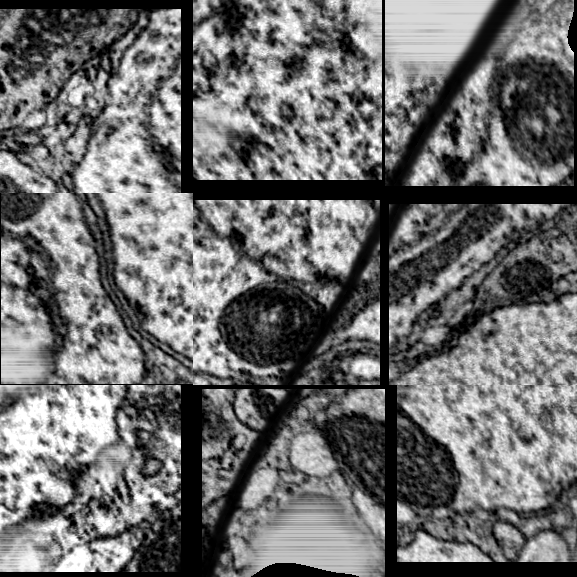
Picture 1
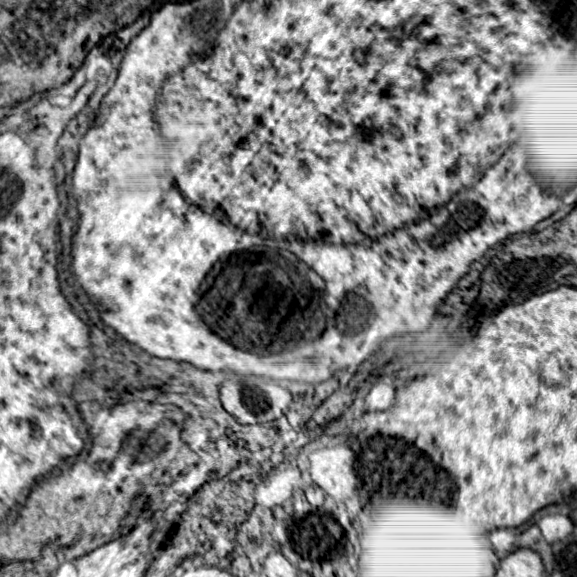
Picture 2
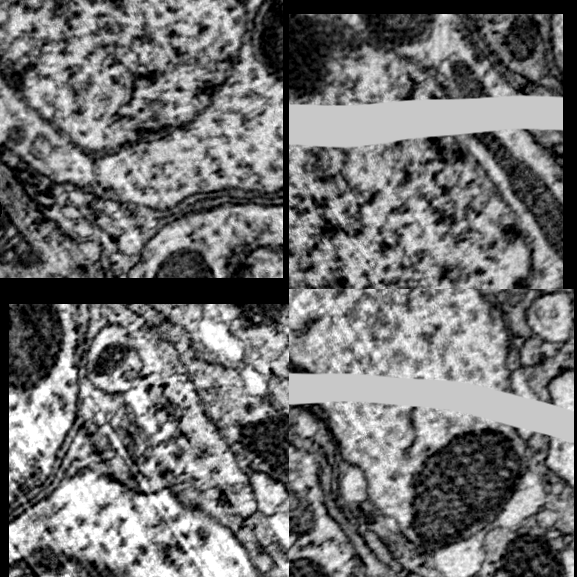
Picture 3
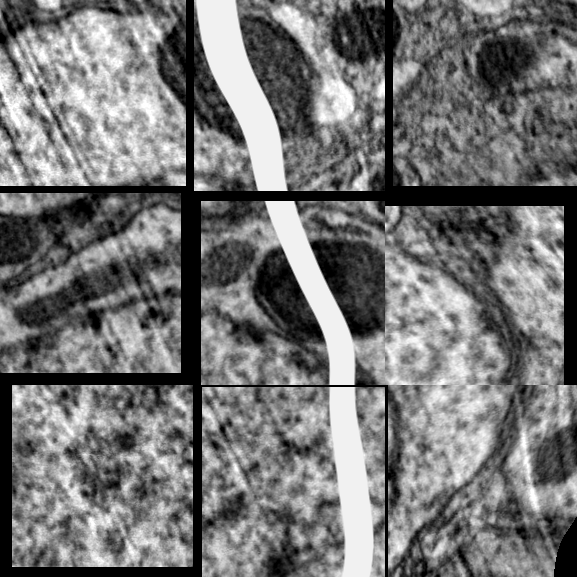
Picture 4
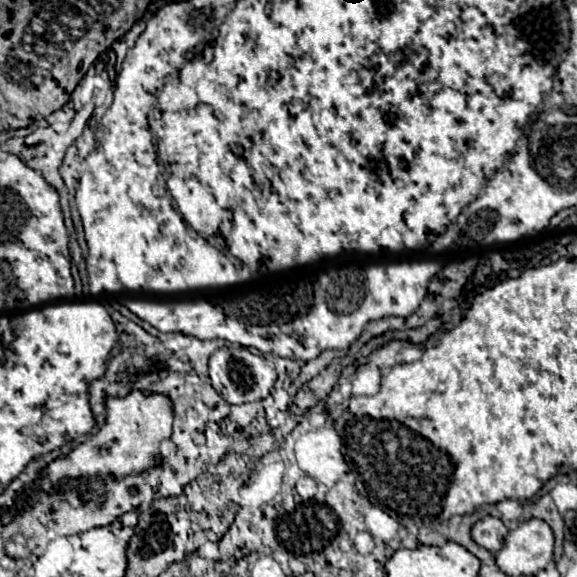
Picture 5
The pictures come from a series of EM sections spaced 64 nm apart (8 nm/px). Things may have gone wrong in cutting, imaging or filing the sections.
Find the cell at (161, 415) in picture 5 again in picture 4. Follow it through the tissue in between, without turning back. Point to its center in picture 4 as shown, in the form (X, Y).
(507, 153)

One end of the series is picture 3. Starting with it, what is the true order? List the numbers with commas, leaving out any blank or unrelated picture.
3, 1, 4, 5, 2

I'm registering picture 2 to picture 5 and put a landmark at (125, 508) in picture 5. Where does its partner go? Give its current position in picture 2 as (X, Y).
(136, 515)

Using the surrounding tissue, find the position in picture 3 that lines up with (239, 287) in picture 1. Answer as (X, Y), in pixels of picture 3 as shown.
(258, 79)

